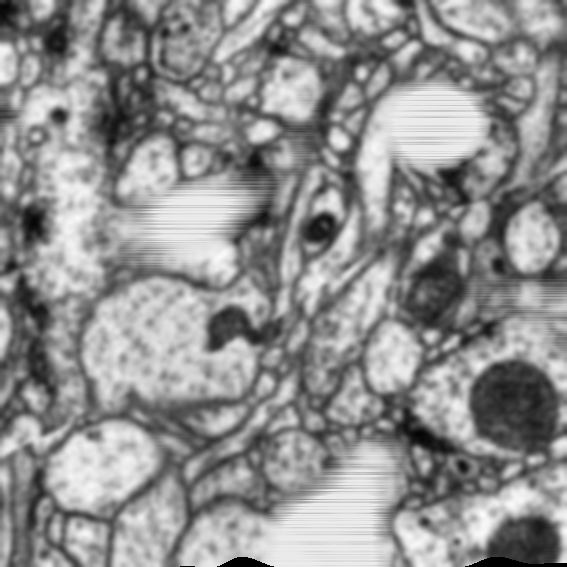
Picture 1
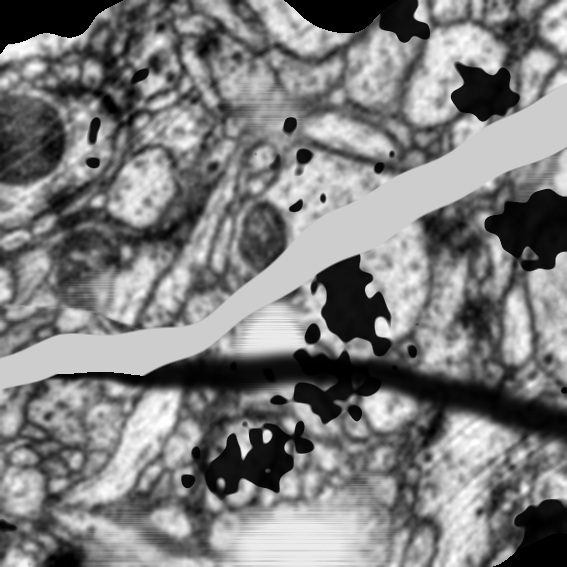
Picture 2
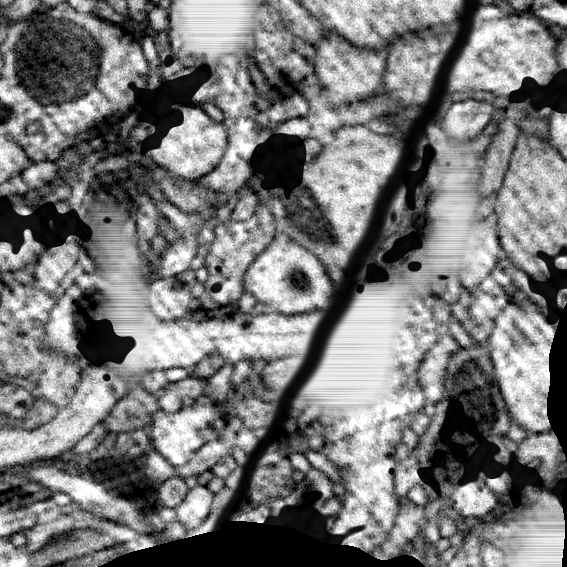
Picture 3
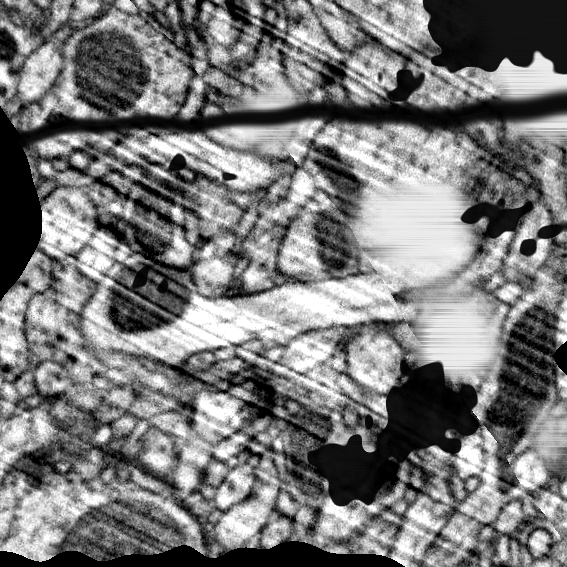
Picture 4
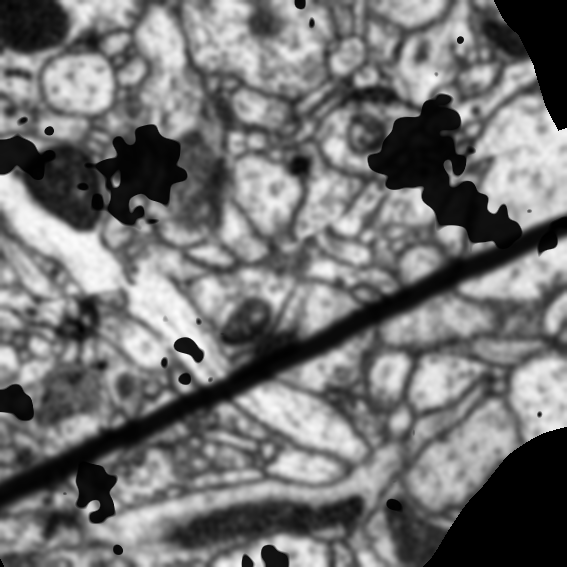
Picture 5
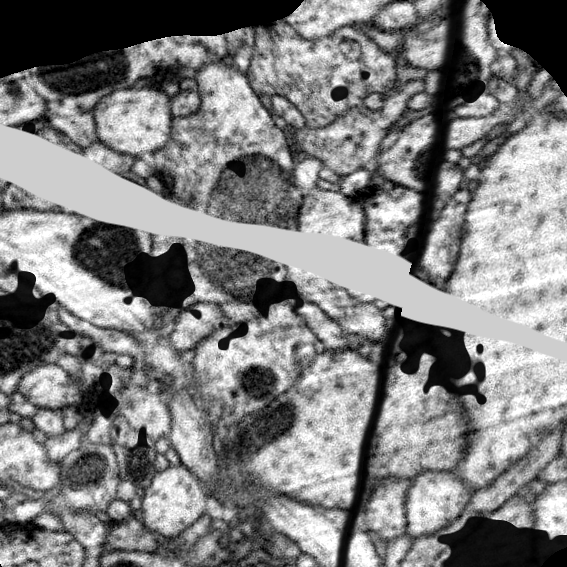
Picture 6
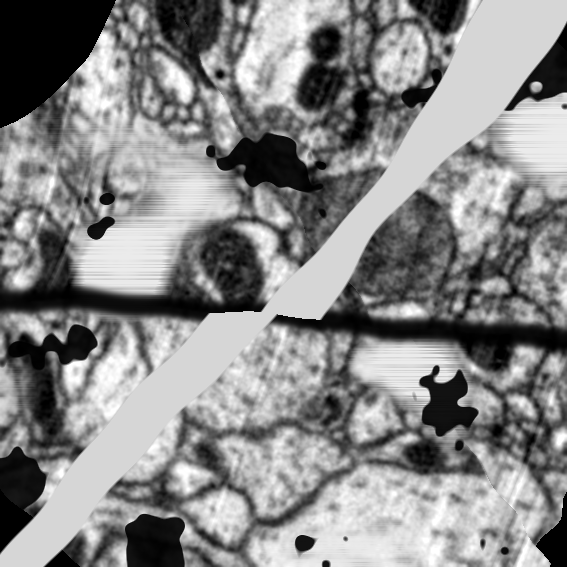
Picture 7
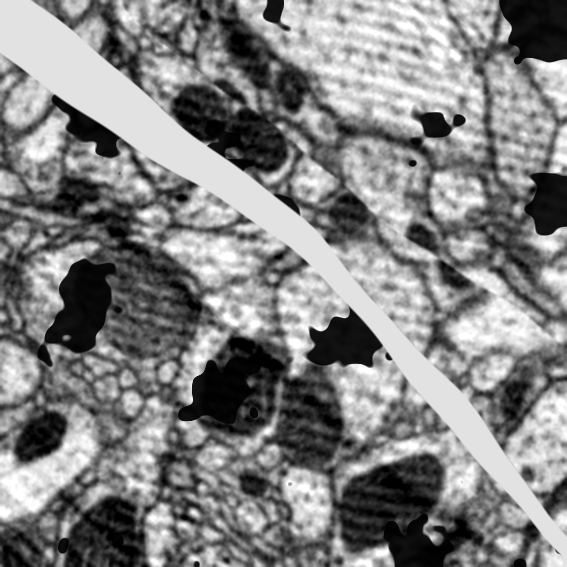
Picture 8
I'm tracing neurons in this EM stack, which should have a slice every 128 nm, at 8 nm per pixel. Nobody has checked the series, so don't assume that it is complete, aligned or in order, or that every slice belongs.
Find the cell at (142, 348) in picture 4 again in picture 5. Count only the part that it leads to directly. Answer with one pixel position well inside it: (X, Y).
(53, 197)

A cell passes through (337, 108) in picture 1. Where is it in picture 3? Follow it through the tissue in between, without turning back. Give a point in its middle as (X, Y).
(135, 411)

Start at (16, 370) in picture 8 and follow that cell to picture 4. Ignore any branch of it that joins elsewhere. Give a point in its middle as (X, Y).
(67, 221)

